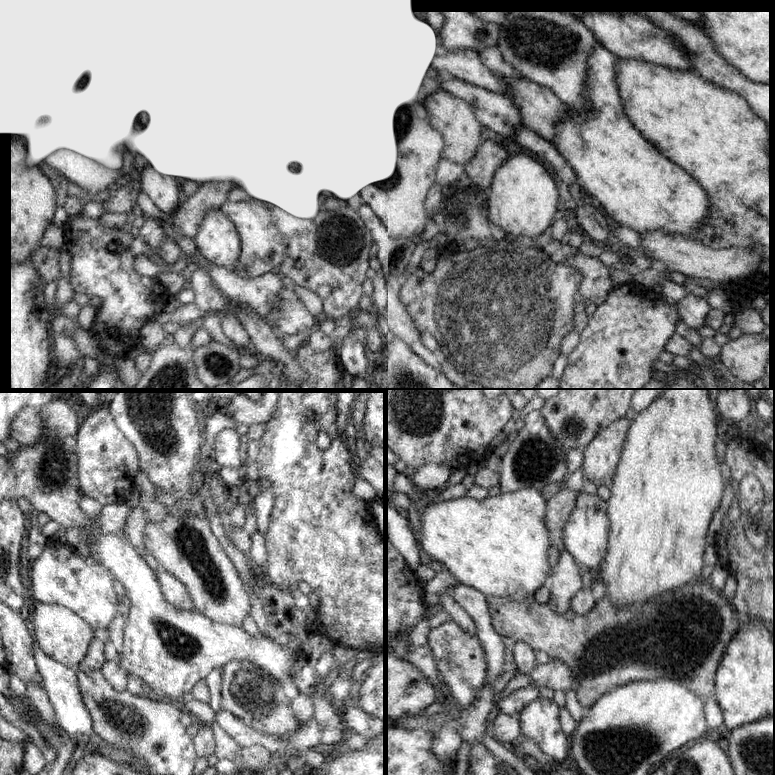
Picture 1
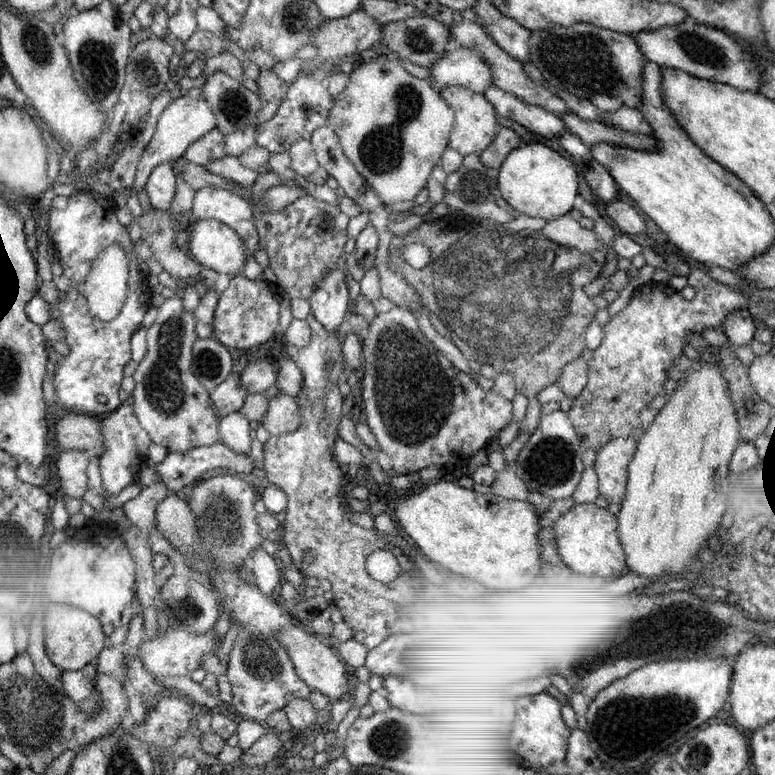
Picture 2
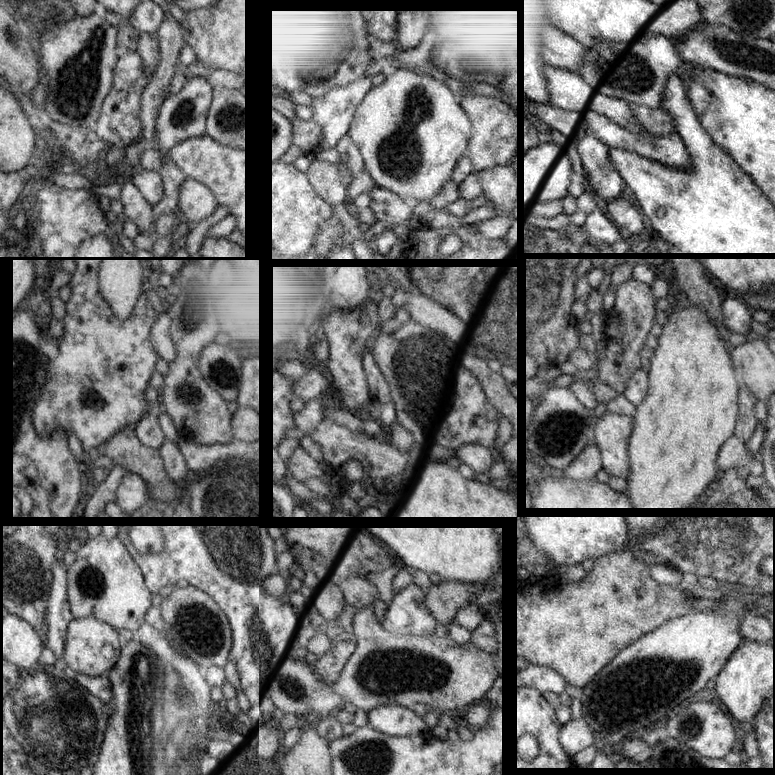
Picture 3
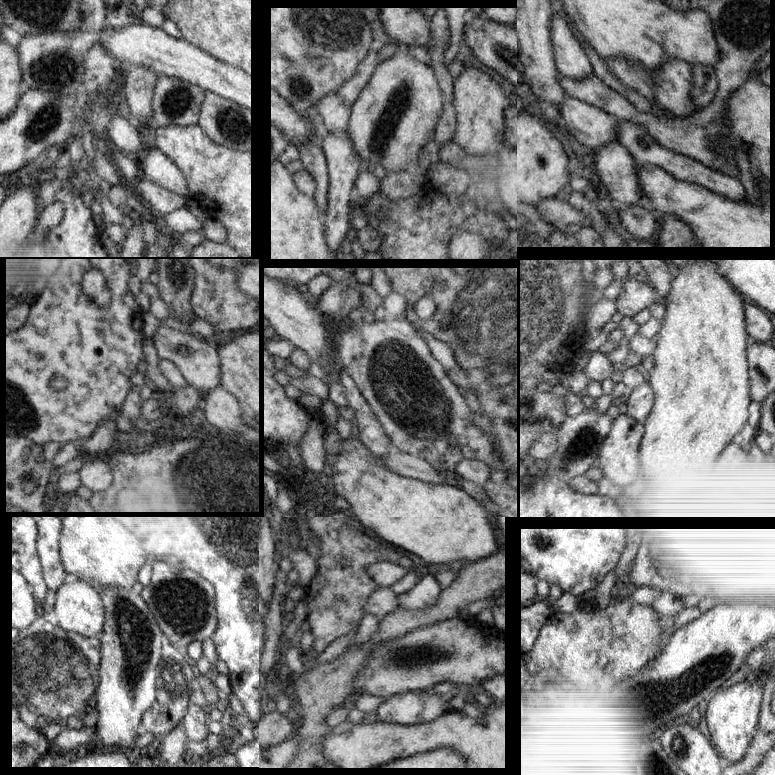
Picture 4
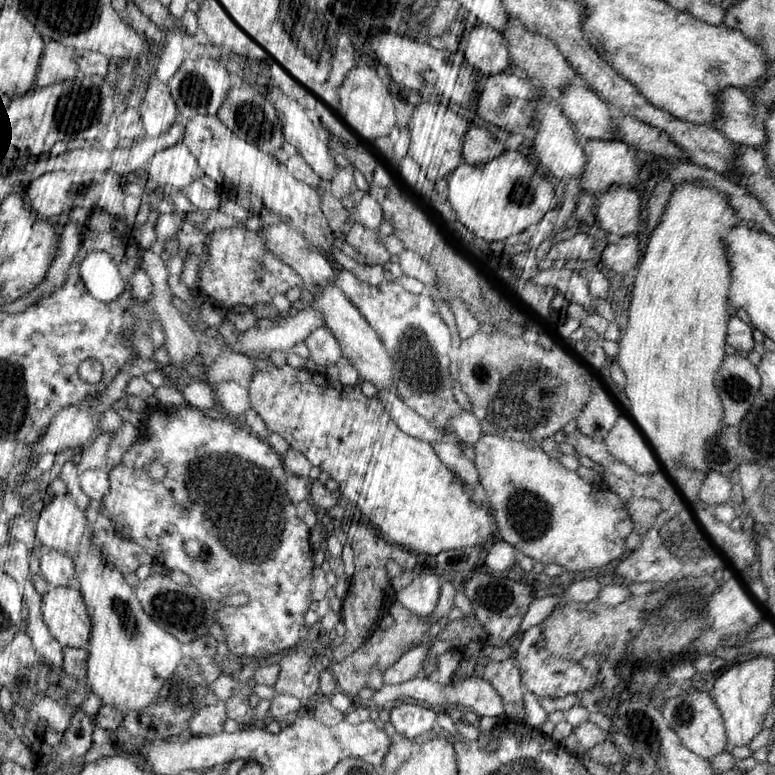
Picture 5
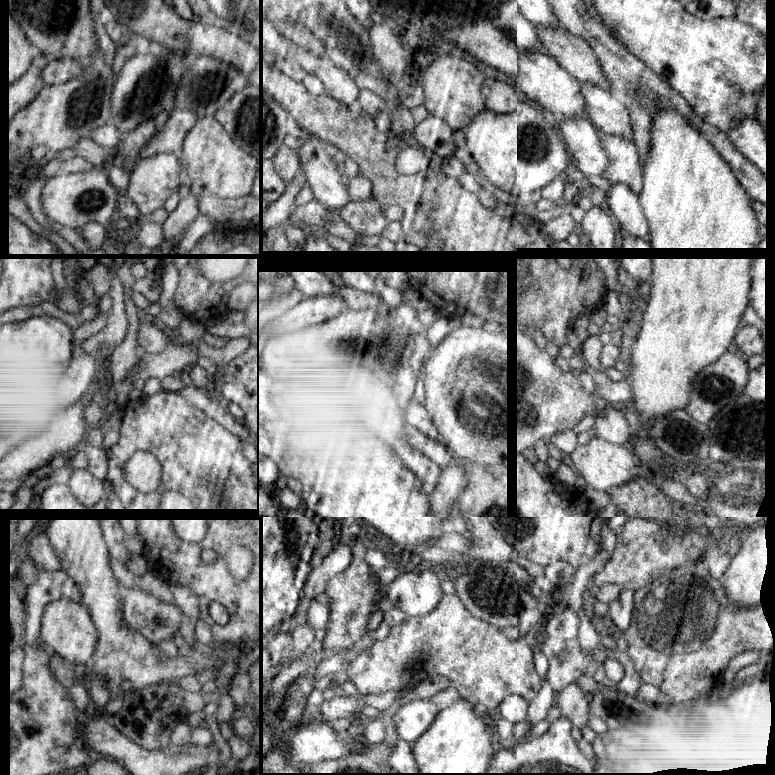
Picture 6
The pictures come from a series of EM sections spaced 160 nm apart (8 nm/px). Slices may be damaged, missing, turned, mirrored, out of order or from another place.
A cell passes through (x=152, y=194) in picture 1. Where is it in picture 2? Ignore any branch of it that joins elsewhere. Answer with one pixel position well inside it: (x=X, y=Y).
(x=161, y=187)

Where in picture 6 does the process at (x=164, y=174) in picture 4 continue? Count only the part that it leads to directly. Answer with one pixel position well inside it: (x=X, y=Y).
(x=157, y=177)

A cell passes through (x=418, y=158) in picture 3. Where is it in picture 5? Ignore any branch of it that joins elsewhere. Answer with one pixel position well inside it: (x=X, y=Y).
(x=366, y=106)

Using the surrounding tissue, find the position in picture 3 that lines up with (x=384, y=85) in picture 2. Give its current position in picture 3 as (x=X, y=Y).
(x=405, y=97)

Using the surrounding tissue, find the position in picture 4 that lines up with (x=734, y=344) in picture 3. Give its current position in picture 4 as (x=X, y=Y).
(x=743, y=345)

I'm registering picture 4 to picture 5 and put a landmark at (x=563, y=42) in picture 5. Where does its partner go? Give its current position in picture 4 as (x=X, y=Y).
(x=562, y=0)

